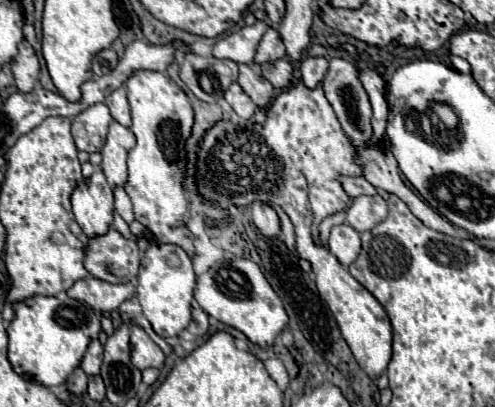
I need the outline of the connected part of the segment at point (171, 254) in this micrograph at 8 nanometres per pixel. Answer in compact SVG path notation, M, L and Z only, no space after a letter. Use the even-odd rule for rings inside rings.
M152 243L142 253L136 299L144 309L144 317L160 337L178 337L190 323L190 301L196 287L196 275L192 261L177 245L156 245Z

